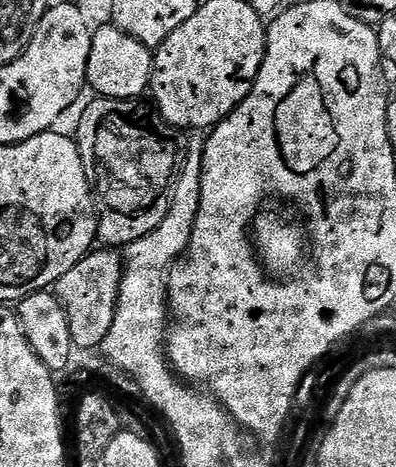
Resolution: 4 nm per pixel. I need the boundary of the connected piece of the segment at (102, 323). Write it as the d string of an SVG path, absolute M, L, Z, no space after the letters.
M91 251L89 256L76 262L76 266L72 266L72 270L68 270L68 274L64 274L64 278L60 278L56 285L57 298L68 314L68 328L72 330L72 342L78 350L101 349L116 318L124 260L117 251L98 251Z

